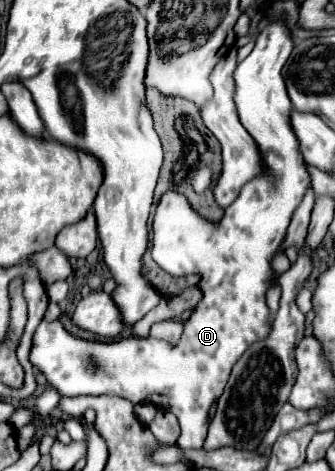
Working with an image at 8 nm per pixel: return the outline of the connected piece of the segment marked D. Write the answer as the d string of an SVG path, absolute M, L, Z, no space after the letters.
M272 20L268 28L260 32L256 38L254 50L238 64L234 72L236 80L236 92L234 102L238 106L238 116L242 126L250 132L254 138L262 172L246 182L238 194L238 198L224 210L222 220L212 222L198 212L192 210L192 206L186 202L186 196L168 190L162 194L156 212L154 212L154 224L152 224L152 258L158 262L160 268L164 268L168 274L198 274L200 282L198 288L202 290L202 300L190 314L186 322L182 322L184 330L176 344L160 338L138 338L128 336L122 340L110 340L110 342L86 342L78 336L72 336L62 320L42 320L40 326L34 332L34 342L30 348L30 362L34 370L42 372L52 388L58 390L64 398L74 396L102 396L102 394L114 394L120 398L130 400L132 404L138 402L150 402L160 410L172 412L182 428L182 434L178 438L180 448L202 448L208 426L210 426L210 408L212 404L222 396L222 390L230 378L232 366L242 358L242 354L258 340L264 340L270 336L272 328L272 316L270 308L266 306L266 292L274 286L278 274L272 270L272 258L280 252L286 230L292 222L294 210L300 206L304 194L308 188L312 188L310 172L306 168L306 160L300 152L298 138L290 126L290 114L292 114L292 102L286 90L286 82L282 76L282 68L292 52L292 38L288 28L282 22Z

